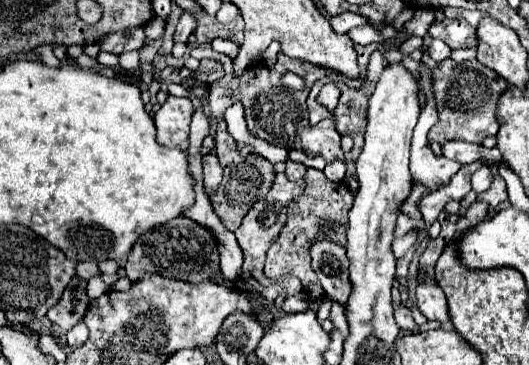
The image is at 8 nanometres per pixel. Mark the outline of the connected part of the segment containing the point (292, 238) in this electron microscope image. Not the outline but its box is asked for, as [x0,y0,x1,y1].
[264,168,354,300]

